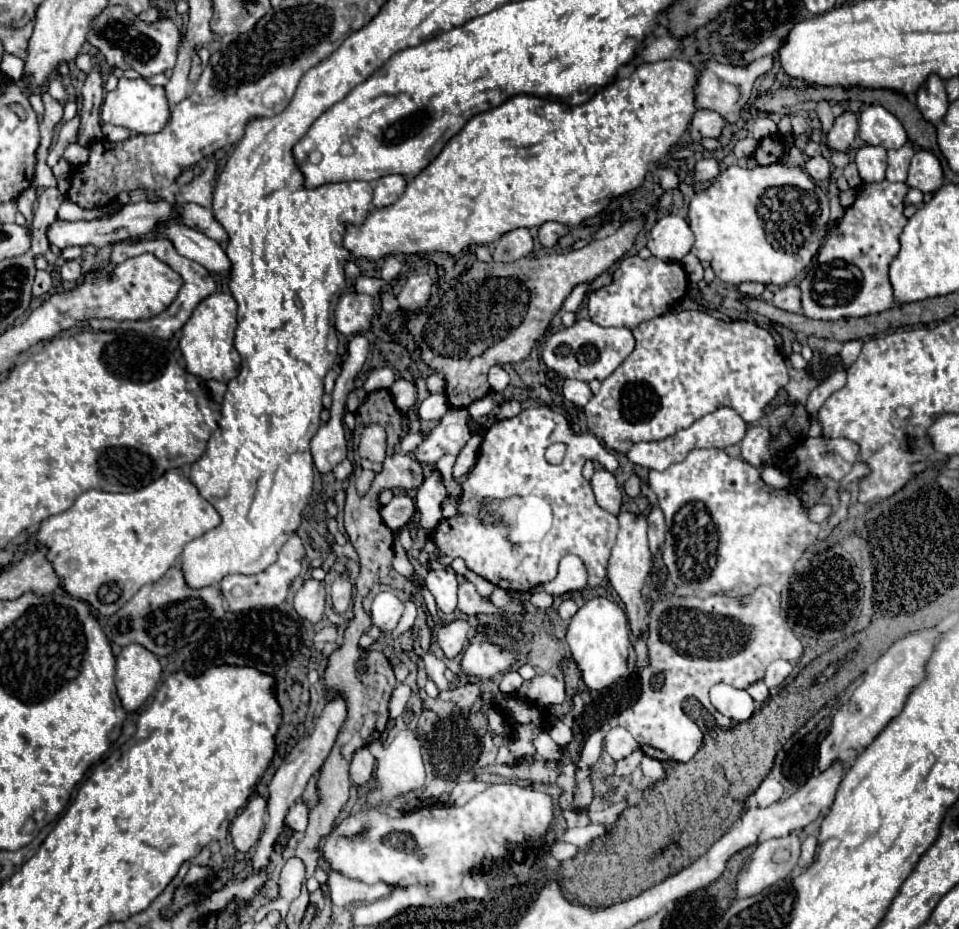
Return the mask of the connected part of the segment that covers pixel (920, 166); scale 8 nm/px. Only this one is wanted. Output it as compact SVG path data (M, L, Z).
M916 151L906 185L922 193L934 193L942 185L942 165L930 151Z

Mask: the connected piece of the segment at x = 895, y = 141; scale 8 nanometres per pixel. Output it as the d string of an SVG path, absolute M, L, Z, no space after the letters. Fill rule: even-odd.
M870 105L860 113L860 139L884 149L900 149L908 143L906 131L898 119L880 105Z

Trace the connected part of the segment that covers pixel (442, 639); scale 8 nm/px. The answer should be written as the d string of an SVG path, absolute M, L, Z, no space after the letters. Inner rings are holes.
M454 619L440 627L436 639L446 657L456 657L464 649L468 641L468 627L470 623L466 619Z

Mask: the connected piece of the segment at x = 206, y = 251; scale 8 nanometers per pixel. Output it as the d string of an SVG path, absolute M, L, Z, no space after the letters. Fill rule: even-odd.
M166 223L160 229L160 233L166 235L174 243L174 247L180 255L200 263L208 271L226 273L230 269L230 259L226 257L220 243L212 241L204 233L194 231L186 225L176 225L176 223Z

